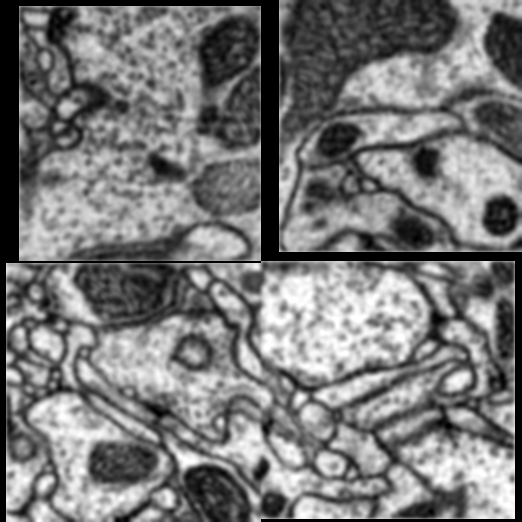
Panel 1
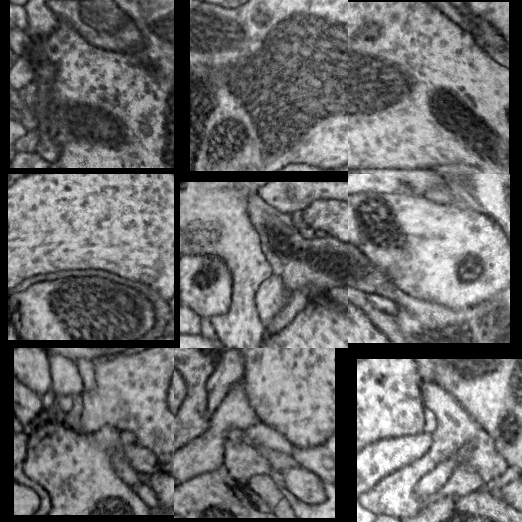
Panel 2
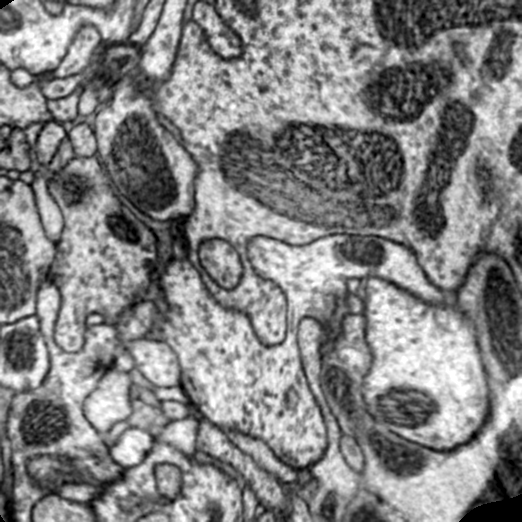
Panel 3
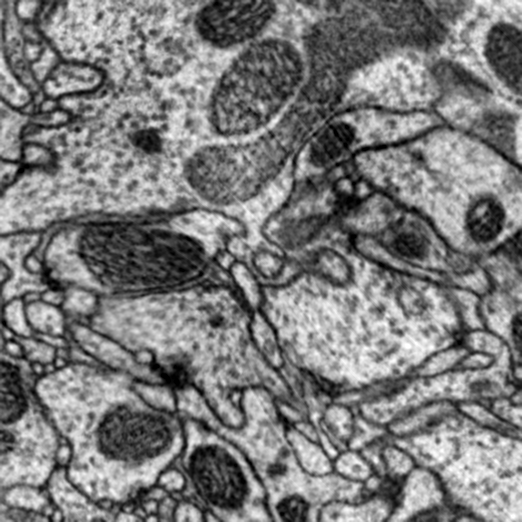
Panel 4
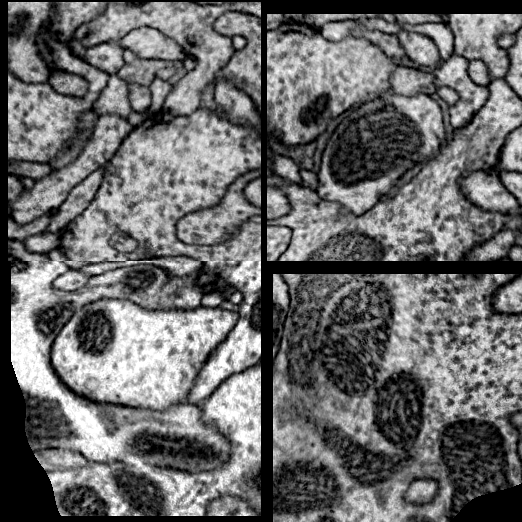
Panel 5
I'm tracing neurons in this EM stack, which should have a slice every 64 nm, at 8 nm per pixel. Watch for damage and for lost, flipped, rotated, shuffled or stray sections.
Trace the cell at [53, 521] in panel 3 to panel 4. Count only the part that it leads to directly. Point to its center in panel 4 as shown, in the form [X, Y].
[421, 514]

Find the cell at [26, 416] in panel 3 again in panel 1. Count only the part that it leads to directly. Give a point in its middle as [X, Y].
[254, 448]

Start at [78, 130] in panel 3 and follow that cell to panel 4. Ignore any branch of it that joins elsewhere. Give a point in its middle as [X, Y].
[79, 303]

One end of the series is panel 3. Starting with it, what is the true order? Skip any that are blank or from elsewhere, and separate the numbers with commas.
3, 5, 4, 1, 2

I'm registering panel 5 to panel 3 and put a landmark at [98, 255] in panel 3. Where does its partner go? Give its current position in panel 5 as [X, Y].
[296, 70]

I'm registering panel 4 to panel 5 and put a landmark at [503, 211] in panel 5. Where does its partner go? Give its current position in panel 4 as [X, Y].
[36, 139]

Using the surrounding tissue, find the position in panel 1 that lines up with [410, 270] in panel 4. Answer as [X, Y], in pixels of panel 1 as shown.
[394, 265]

